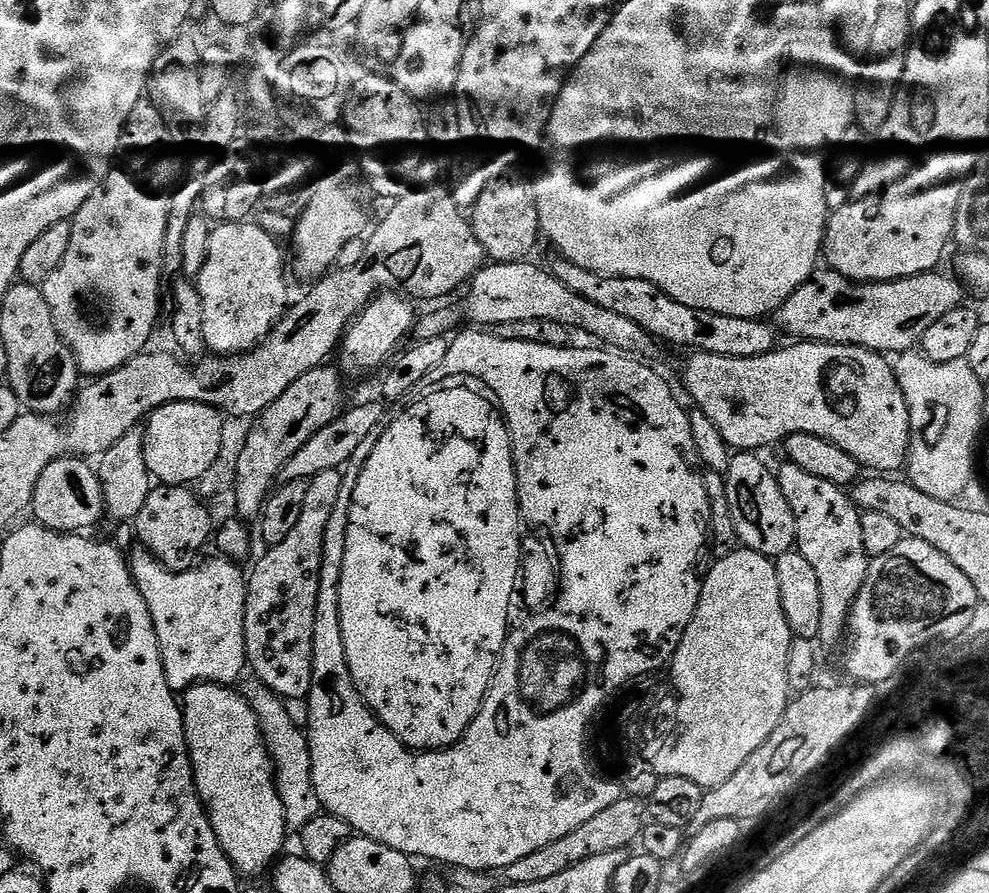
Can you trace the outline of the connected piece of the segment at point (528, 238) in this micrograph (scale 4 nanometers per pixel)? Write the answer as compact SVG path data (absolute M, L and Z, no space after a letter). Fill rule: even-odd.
M500 176L489 179L482 198L470 210L470 223L474 238L482 242L482 250L489 261L509 264L528 260L536 243L542 240L536 189L520 176Z

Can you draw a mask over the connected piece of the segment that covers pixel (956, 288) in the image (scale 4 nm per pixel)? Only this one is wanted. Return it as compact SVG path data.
M817 270L812 277L774 314L774 324L781 333L784 332L796 342L810 344L849 344L855 348L865 348L881 354L899 354L913 351L919 345L922 334L938 322L950 310L961 307L965 303L966 289L959 279L953 275L943 276L943 271L933 270L917 276L907 276L901 280L884 280L881 284L862 284L848 280L842 274L831 270Z

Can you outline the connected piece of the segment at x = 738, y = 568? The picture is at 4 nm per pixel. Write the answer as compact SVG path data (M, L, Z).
M741 547L739 550L731 552L726 558L716 560L713 565L709 572L707 569L703 573L704 585L700 601L694 610L694 618L690 622L690 626L686 626L686 634L682 638L678 650L672 655L671 664L676 668L676 689L680 692L680 696L684 696L684 704L680 704L680 724L684 724L684 732L680 732L680 740L676 740L676 744L672 744L672 748L664 748L664 756L660 756L660 760L656 760L656 764L651 769L660 778L666 776L690 778L690 782L694 782L699 788L705 790L722 786L728 778L733 777L738 768L770 738L775 728L782 722L784 711L790 703L787 666L794 639L790 626L786 622L786 614L782 610L782 590L778 590L778 570L773 557L763 556L754 550Z

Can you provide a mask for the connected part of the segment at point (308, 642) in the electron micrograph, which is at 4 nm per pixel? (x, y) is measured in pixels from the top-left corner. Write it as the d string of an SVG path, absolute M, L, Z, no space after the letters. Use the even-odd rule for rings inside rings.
M341 469L326 470L322 474L314 474L312 480L306 483L306 499L302 505L302 514L298 518L294 530L282 538L282 542L271 545L267 549L268 553L253 566L252 572L247 573L248 593L246 594L246 610L244 611L244 645L246 646L246 661L250 672L257 676L259 683L279 696L281 700L302 699L307 701L310 690L312 689L312 643L314 642L314 614L318 610L318 590L320 589L320 575L322 574L322 537L326 534L326 525L330 523L330 514L334 514L334 505L338 502L338 493L342 491L342 478L344 477Z

